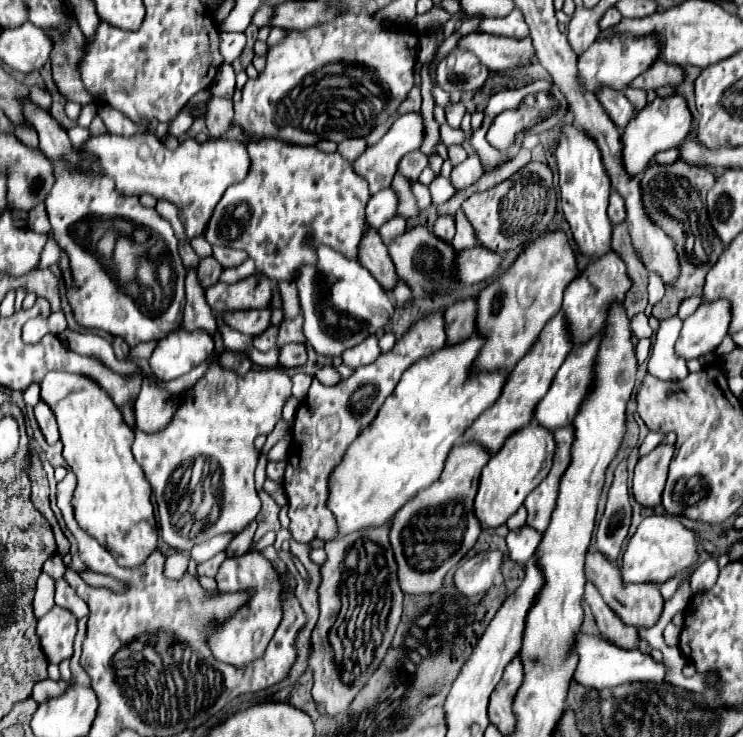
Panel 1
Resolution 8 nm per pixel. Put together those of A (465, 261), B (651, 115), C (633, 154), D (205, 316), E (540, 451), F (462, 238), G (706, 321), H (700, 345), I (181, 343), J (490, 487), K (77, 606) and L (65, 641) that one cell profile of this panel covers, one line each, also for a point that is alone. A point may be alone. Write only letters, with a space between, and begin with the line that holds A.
A
B C
D
E J
F
G H
I
K
L

